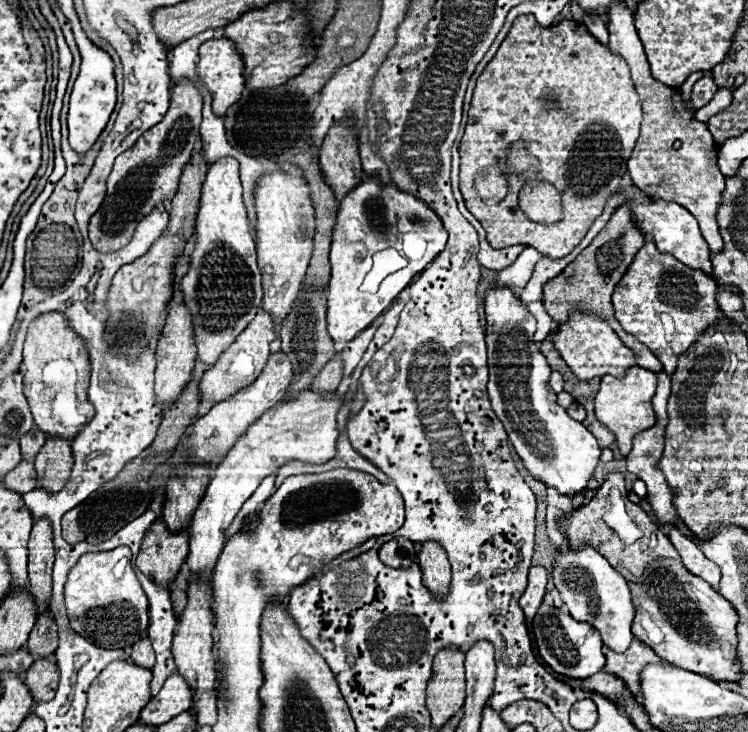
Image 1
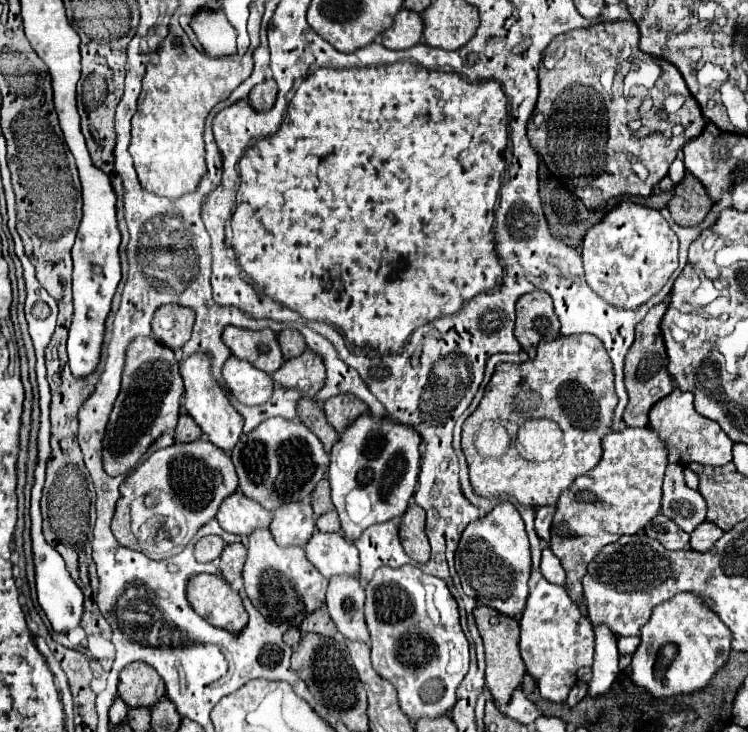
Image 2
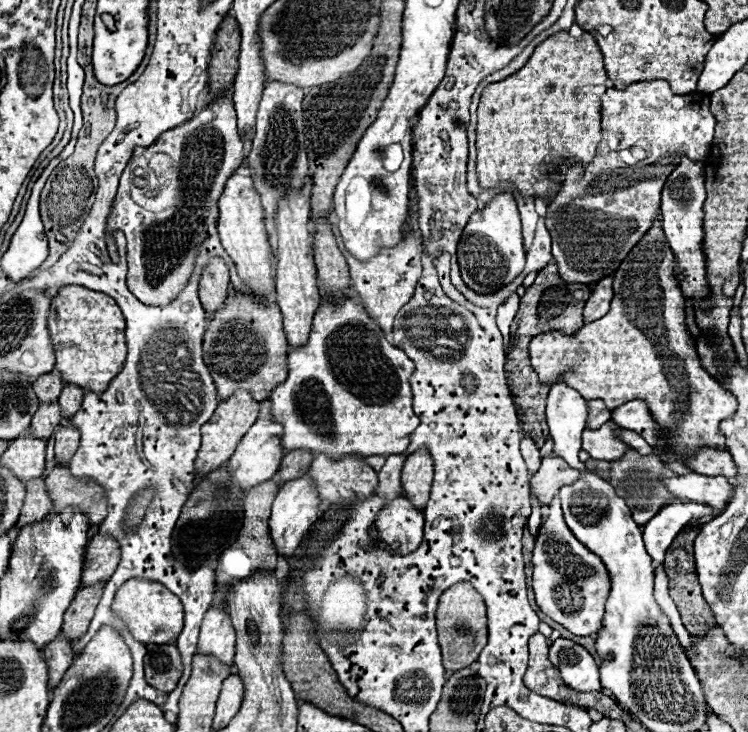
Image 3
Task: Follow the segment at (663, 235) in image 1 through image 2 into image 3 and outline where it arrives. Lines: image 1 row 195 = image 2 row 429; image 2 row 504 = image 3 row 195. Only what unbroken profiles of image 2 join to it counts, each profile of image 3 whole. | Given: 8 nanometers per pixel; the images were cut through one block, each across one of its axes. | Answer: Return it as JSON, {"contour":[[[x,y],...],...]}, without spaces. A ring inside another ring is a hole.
{"contour":[[[652,80],[652,82],[636,82],[626,90],[608,88],[602,98],[602,140],[598,144],[598,154],[592,162],[580,166],[572,166],[566,172],[560,192],[550,202],[546,210],[546,228],[552,236],[552,256],[558,266],[560,278],[564,282],[584,282],[596,284],[606,276],[612,276],[620,262],[628,256],[628,252],[636,246],[636,242],[648,232],[652,220],[660,208],[660,194],[662,186],[672,174],[672,170],[680,164],[680,158],[704,160],[710,154],[716,118],[710,112],[710,96],[700,92],[690,92],[676,96],[666,80]],[[638,140],[648,140],[652,144],[652,152],[646,160],[636,166],[626,166],[618,154],[624,148],[632,148]]]}

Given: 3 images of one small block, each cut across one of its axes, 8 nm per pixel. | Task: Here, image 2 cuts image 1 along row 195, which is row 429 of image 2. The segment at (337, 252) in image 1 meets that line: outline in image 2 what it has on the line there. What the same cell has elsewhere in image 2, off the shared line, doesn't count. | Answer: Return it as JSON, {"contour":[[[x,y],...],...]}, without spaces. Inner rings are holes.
{"contour":[[[370,414],[360,416],[352,426],[348,426],[346,432],[340,434],[340,440],[334,444],[334,448],[330,450],[328,466],[332,502],[340,516],[344,536],[348,540],[356,540],[368,526],[400,518],[408,508],[410,496],[414,494],[418,472],[420,472],[420,436],[410,426],[396,424],[388,418],[374,420]]]}

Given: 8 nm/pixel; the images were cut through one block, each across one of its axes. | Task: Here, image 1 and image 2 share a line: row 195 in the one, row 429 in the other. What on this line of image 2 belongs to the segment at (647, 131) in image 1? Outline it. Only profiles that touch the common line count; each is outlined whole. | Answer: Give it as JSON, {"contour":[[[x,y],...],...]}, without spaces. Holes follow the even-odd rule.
{"contour":[[[674,388],[666,398],[656,402],[648,414],[648,430],[656,432],[668,450],[668,462],[688,466],[692,462],[708,466],[724,466],[732,460],[732,440],[720,430],[720,424],[700,416],[694,410],[692,392]]]}

